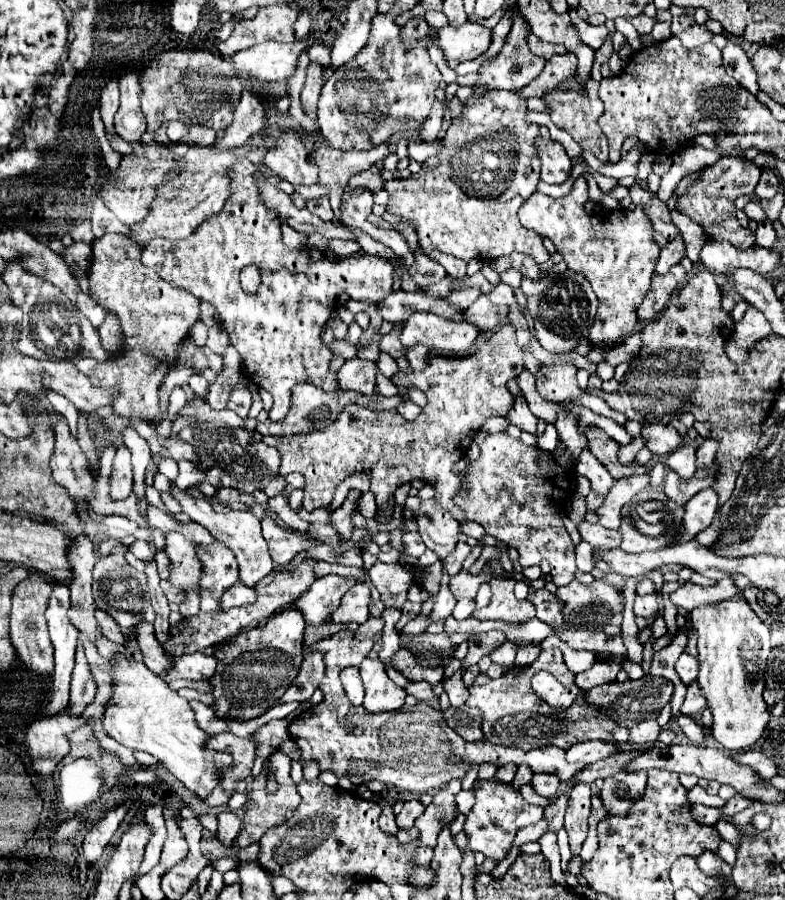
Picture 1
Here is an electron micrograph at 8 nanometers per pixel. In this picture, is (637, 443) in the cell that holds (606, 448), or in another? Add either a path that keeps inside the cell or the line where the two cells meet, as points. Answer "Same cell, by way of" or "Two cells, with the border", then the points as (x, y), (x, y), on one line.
Two cells, with the border (620, 447), (618, 452), (618, 460), (622, 464), (628, 465), (635, 460)

